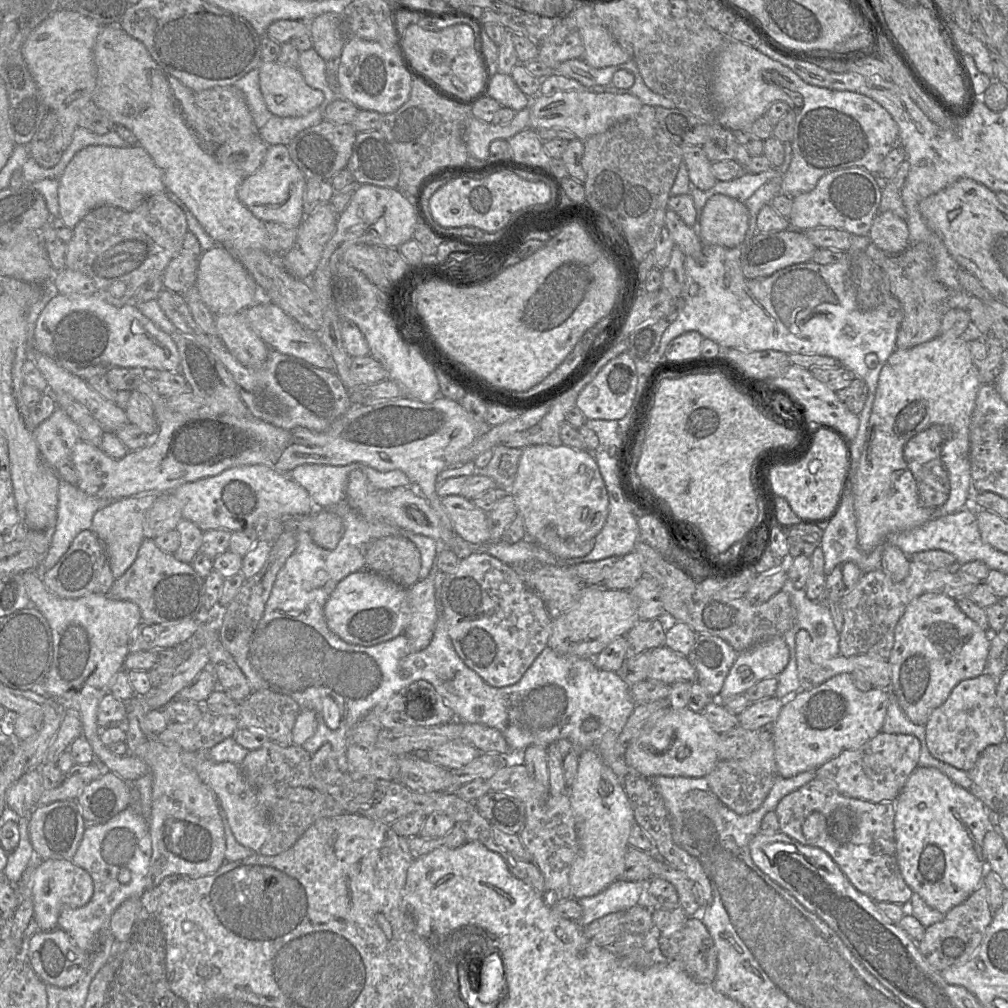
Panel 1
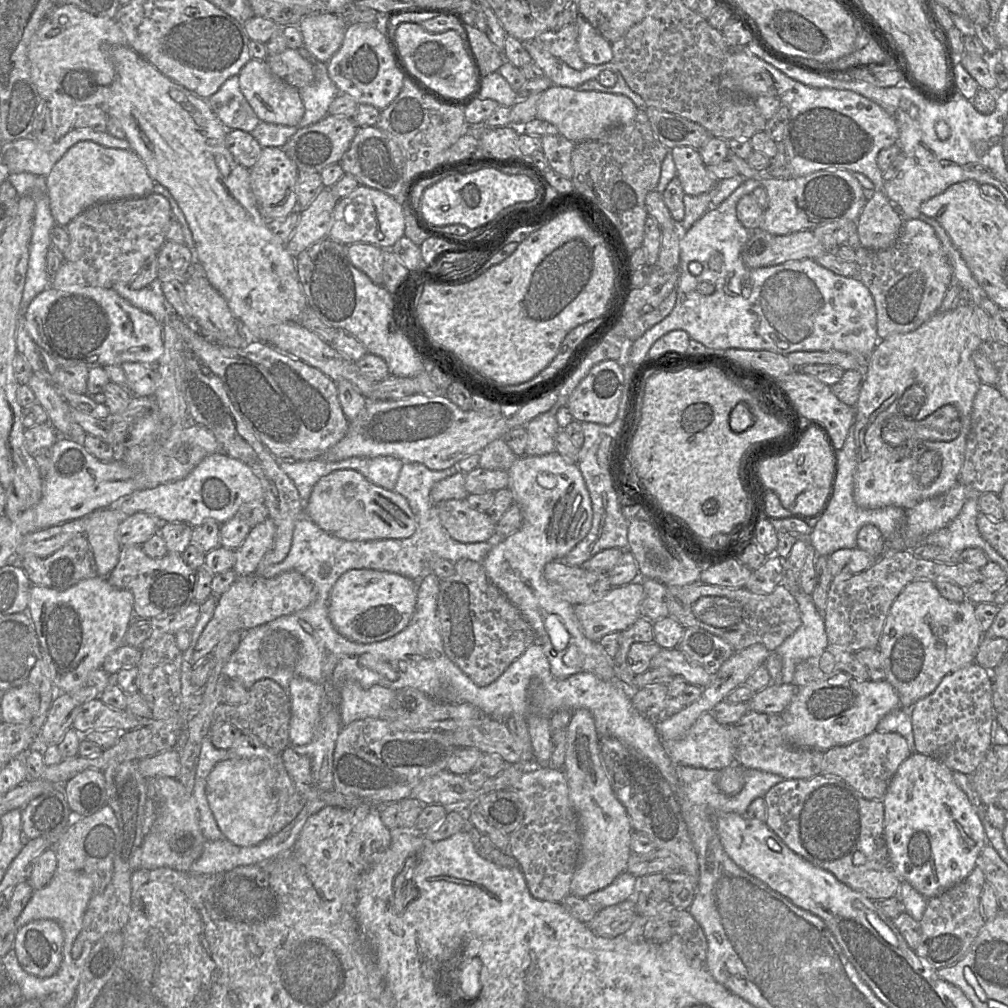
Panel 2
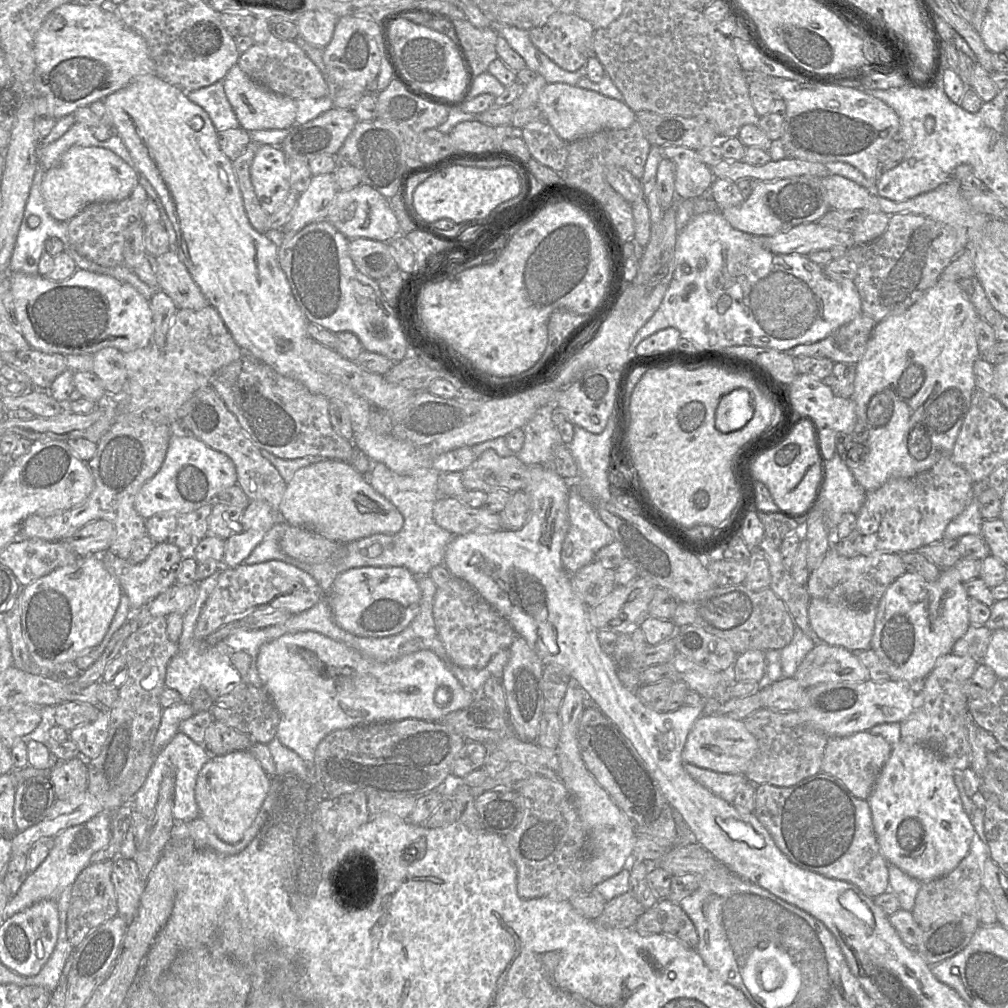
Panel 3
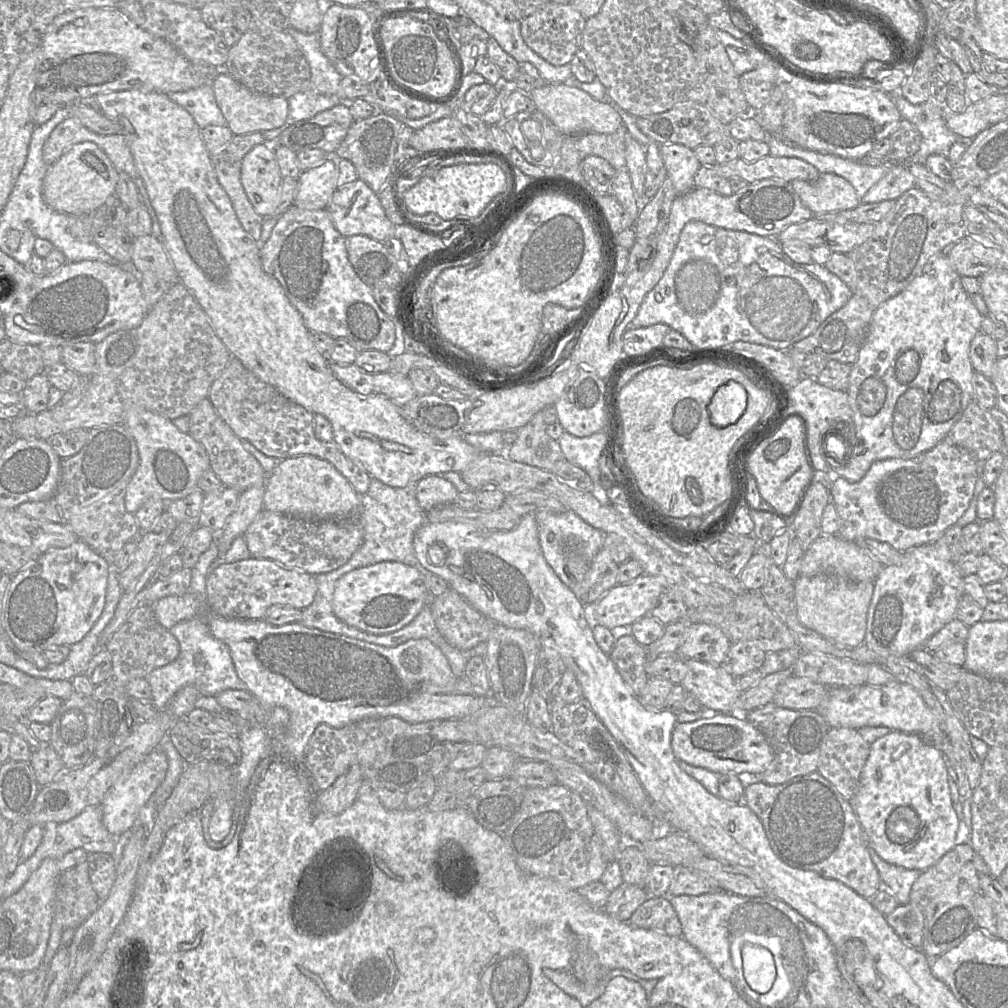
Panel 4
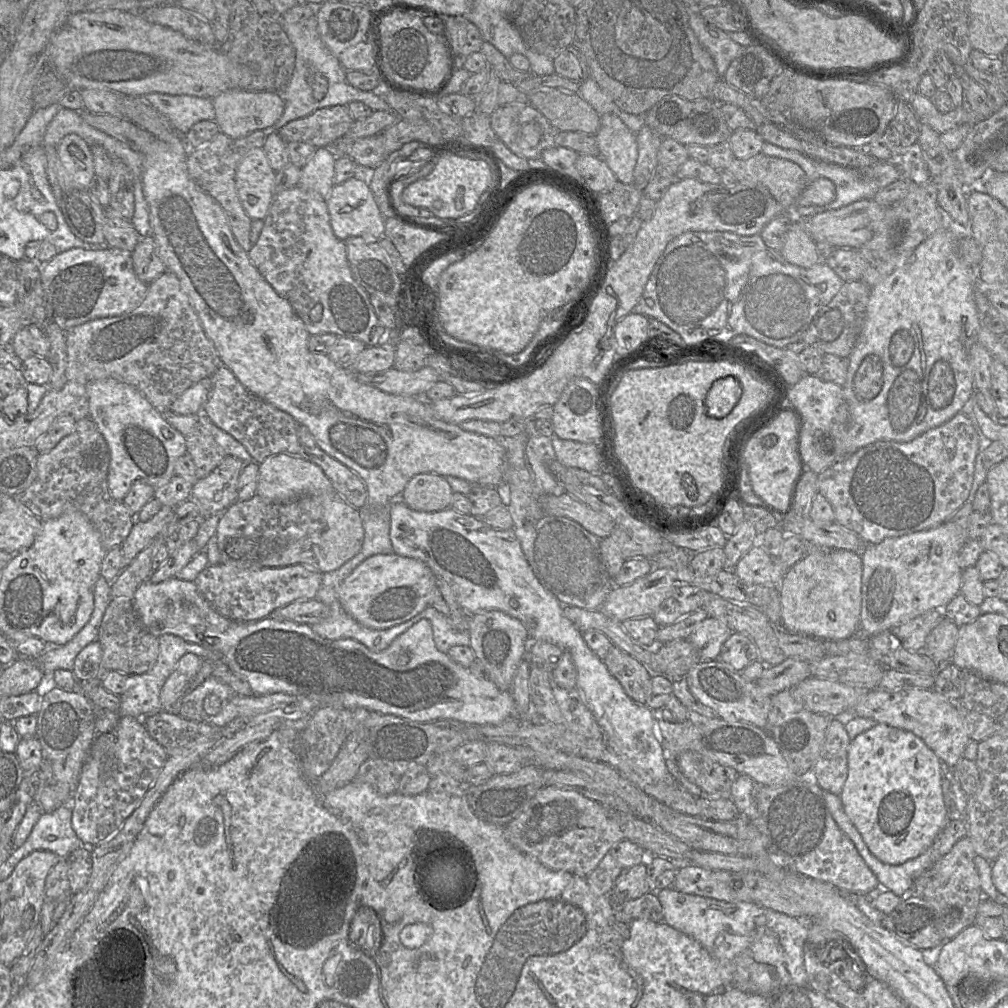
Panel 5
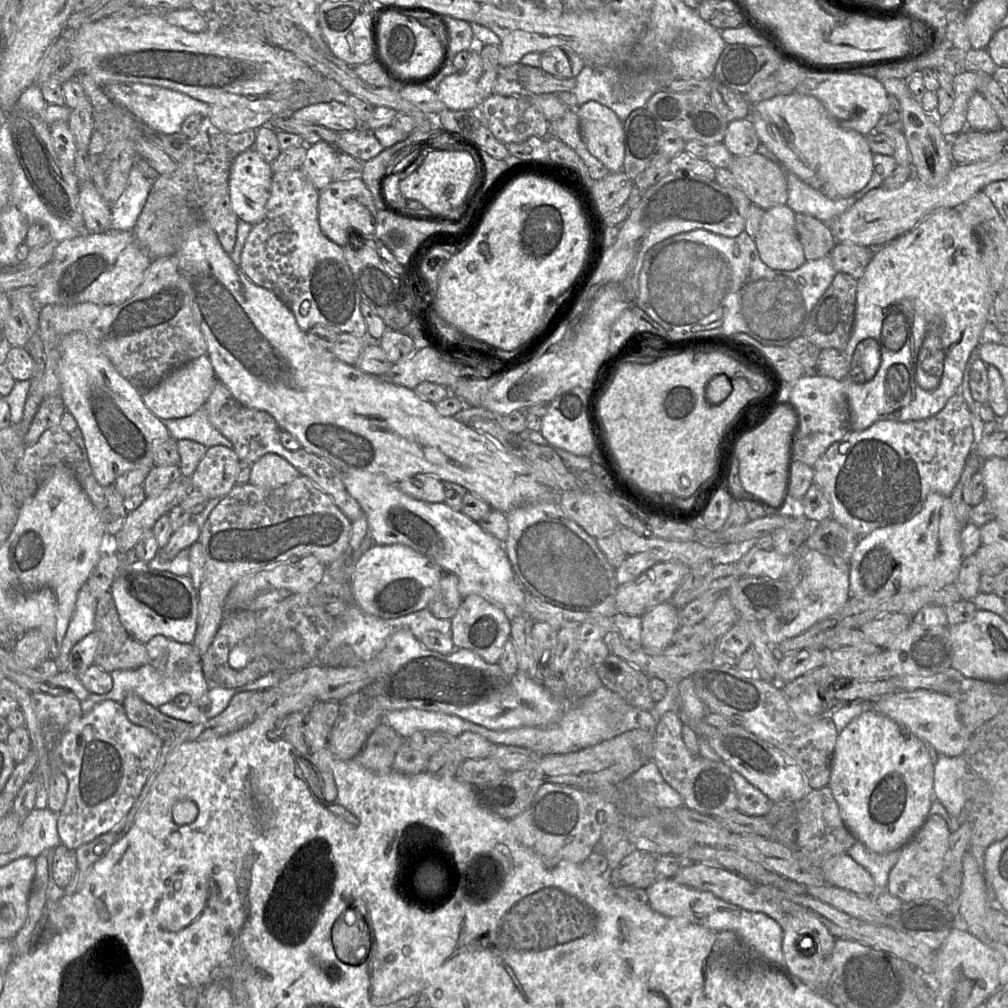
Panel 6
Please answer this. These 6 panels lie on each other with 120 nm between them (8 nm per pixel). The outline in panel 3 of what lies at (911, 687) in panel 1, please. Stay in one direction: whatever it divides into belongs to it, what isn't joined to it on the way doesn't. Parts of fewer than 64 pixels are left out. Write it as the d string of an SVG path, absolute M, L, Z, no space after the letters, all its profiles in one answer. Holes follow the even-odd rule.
M954 567L942 569L936 581L906 571L888 587L878 602L871 648L892 680L918 687L932 672L937 660L952 653L956 641L971 625L969 598Z

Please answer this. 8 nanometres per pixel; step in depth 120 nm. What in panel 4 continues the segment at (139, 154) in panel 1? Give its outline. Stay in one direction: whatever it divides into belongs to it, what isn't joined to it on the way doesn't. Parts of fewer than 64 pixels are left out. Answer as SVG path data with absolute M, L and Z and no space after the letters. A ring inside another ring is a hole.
M80 142L67 149L51 166L43 182L43 197L54 210L67 215L80 215L102 206L115 195L119 171L93 142Z

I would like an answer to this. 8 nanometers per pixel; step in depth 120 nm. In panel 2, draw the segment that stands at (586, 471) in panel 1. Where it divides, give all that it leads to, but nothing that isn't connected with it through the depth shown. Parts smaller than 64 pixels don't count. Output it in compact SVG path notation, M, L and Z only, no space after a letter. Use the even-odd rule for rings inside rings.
M553 452L518 457L508 474L508 488L514 495L514 503L521 509L523 525L514 534L493 541L492 548L481 562L489 580L533 628L555 678L565 679L580 672L590 672L604 681L615 680L612 661L599 642L585 636L575 607L560 598L544 576L545 566L552 561L564 560L592 526L592 503L578 465ZM560 621L570 636L569 645L562 649Z

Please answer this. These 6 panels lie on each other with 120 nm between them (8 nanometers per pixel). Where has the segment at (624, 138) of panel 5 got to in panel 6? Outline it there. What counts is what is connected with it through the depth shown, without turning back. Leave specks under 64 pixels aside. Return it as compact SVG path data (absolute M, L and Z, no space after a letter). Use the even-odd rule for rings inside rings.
M596 101L578 105L576 112L589 152L610 172L621 172L625 153L623 122L614 111Z

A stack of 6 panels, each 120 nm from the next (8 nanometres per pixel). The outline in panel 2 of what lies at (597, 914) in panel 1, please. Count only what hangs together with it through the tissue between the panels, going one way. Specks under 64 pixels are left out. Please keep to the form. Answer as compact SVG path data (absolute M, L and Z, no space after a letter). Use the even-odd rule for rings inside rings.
M624 871L610 885L588 895L586 900L600 911L632 898L635 881L634 875Z

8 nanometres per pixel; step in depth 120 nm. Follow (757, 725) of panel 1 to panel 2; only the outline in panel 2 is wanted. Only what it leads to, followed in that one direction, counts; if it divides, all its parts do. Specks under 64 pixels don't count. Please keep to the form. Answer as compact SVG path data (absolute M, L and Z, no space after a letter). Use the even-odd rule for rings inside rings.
M793 683L770 684L756 692L749 702L749 710L758 713L782 714L791 703L797 687Z

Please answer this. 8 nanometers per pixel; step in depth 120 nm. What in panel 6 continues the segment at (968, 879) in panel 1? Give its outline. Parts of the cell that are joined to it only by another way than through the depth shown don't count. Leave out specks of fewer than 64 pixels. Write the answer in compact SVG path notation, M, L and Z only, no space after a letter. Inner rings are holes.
M874 708L863 711L838 733L828 787L848 830L871 851L887 853L900 850L912 838L929 817L931 805L936 800L933 785L934 764L927 745L908 728Z

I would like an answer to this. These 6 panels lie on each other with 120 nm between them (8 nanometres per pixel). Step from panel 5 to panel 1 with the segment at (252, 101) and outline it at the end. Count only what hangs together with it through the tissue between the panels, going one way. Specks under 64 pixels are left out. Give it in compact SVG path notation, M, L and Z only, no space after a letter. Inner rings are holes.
M262 61L258 70L262 97L274 116L304 116L323 101L323 93L308 86L298 68Z

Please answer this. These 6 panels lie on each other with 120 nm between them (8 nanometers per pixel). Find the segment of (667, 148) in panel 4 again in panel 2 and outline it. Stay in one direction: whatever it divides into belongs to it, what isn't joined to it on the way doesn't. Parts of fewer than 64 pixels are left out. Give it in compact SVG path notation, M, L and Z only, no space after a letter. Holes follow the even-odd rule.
M674 147L670 153L685 194L697 196L710 191L715 186L716 179L708 173L698 149Z

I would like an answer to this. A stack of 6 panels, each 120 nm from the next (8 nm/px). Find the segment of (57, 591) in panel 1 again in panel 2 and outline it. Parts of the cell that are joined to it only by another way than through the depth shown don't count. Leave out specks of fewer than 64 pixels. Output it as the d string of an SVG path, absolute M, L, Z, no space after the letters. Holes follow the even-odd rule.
M84 535L77 536L62 548L46 558L27 555L23 558L10 559L11 565L19 565L24 569L32 585L44 586L54 590L67 590L82 580L99 576L92 549Z

